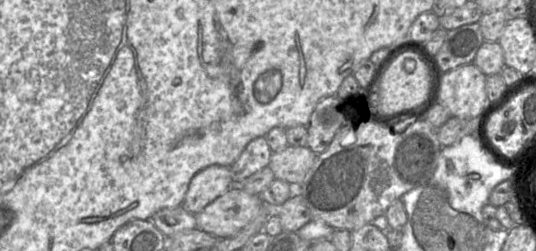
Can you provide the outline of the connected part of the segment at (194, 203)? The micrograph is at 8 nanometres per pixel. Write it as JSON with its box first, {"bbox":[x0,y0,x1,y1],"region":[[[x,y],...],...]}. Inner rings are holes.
{"bbox":[182,165,235,214],"region":[[[211,165],[193,176],[182,207],[192,214],[197,214],[232,186],[235,184],[230,167]]]}

